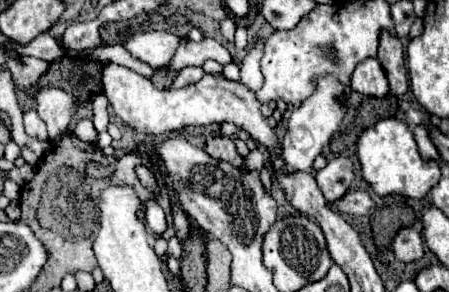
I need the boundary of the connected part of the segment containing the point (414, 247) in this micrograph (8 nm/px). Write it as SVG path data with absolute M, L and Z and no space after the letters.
M402 228L392 240L392 252L400 262L414 262L424 256L422 236L416 228Z

